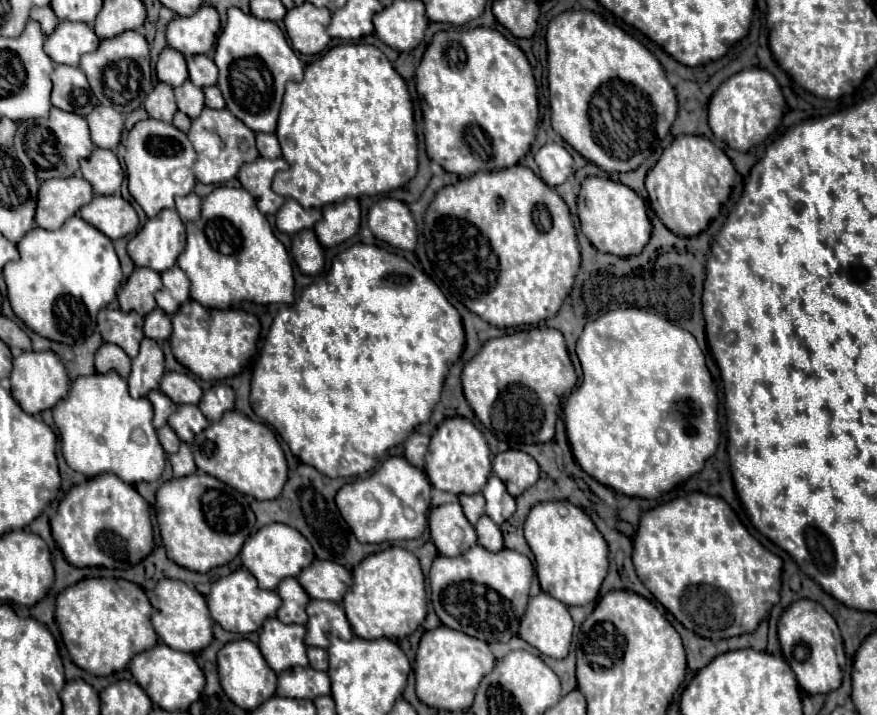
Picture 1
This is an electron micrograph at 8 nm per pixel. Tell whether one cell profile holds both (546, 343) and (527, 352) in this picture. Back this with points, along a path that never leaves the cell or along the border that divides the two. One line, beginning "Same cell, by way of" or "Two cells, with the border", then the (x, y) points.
Same cell, by way of (537, 346)

